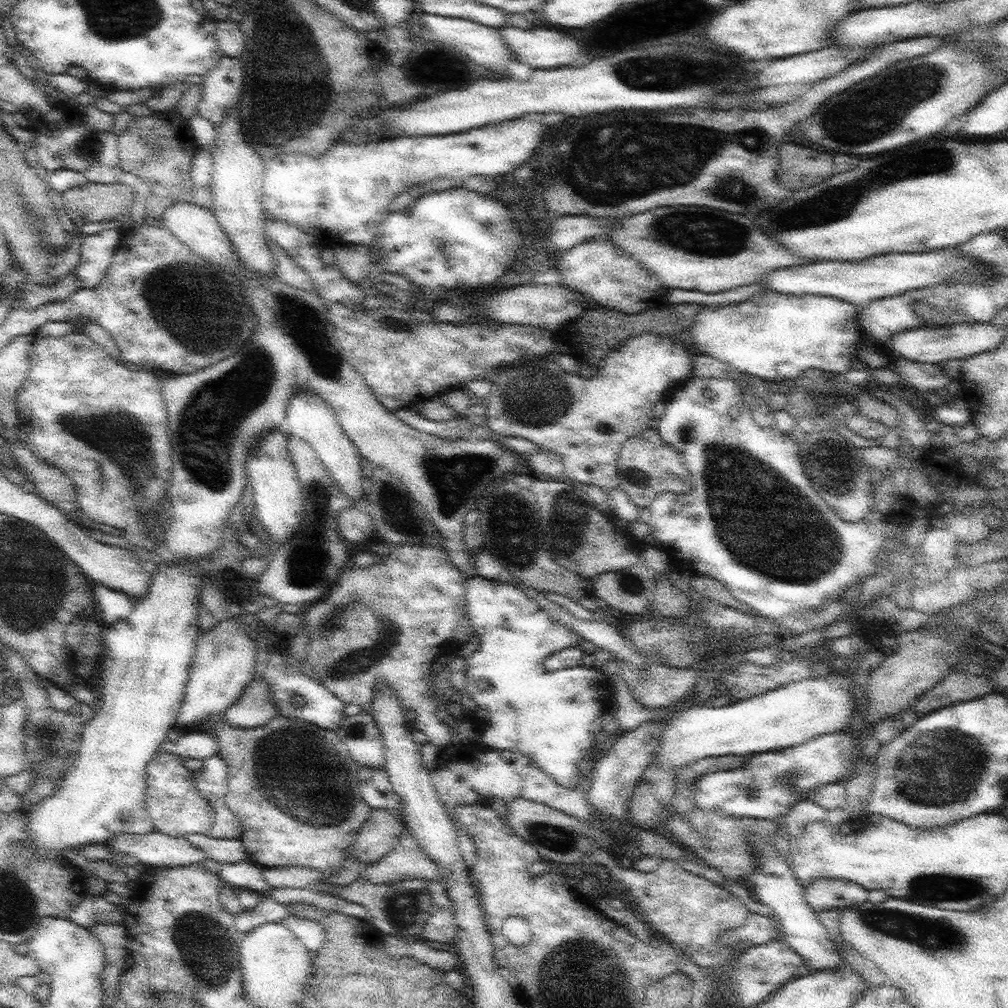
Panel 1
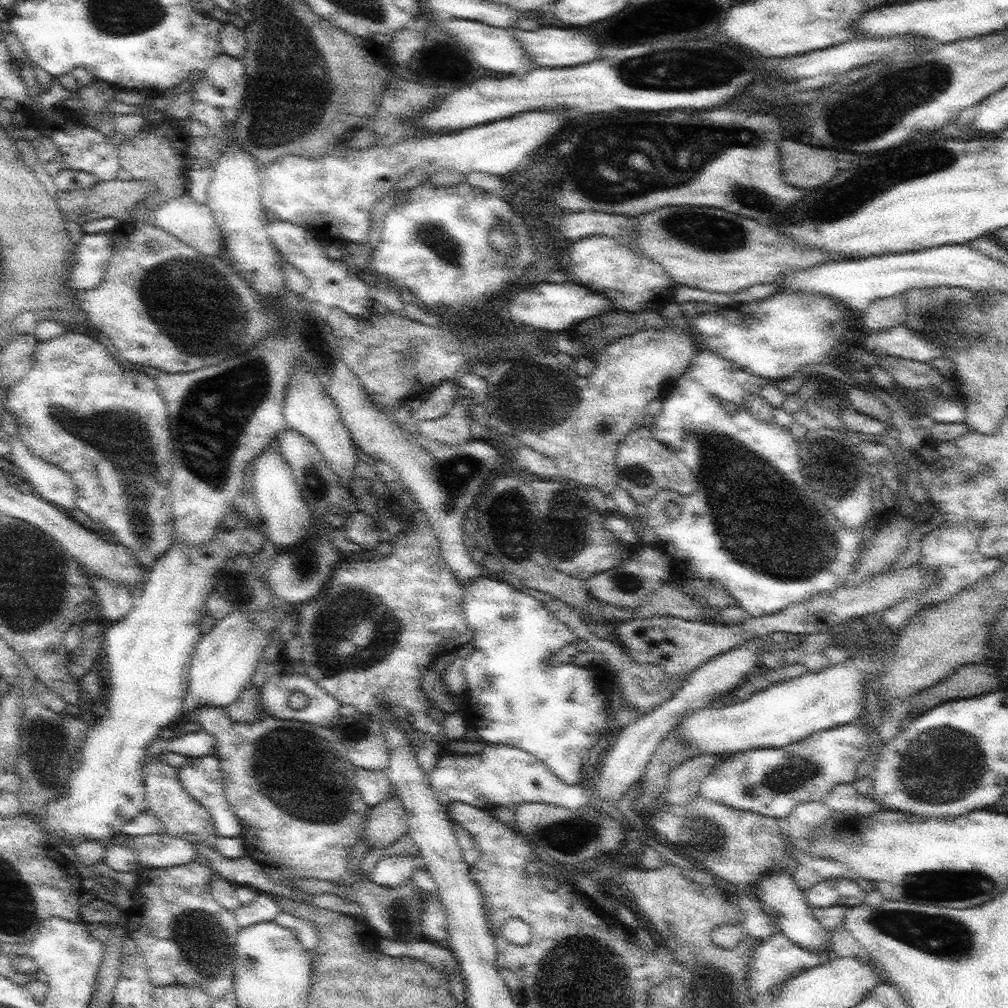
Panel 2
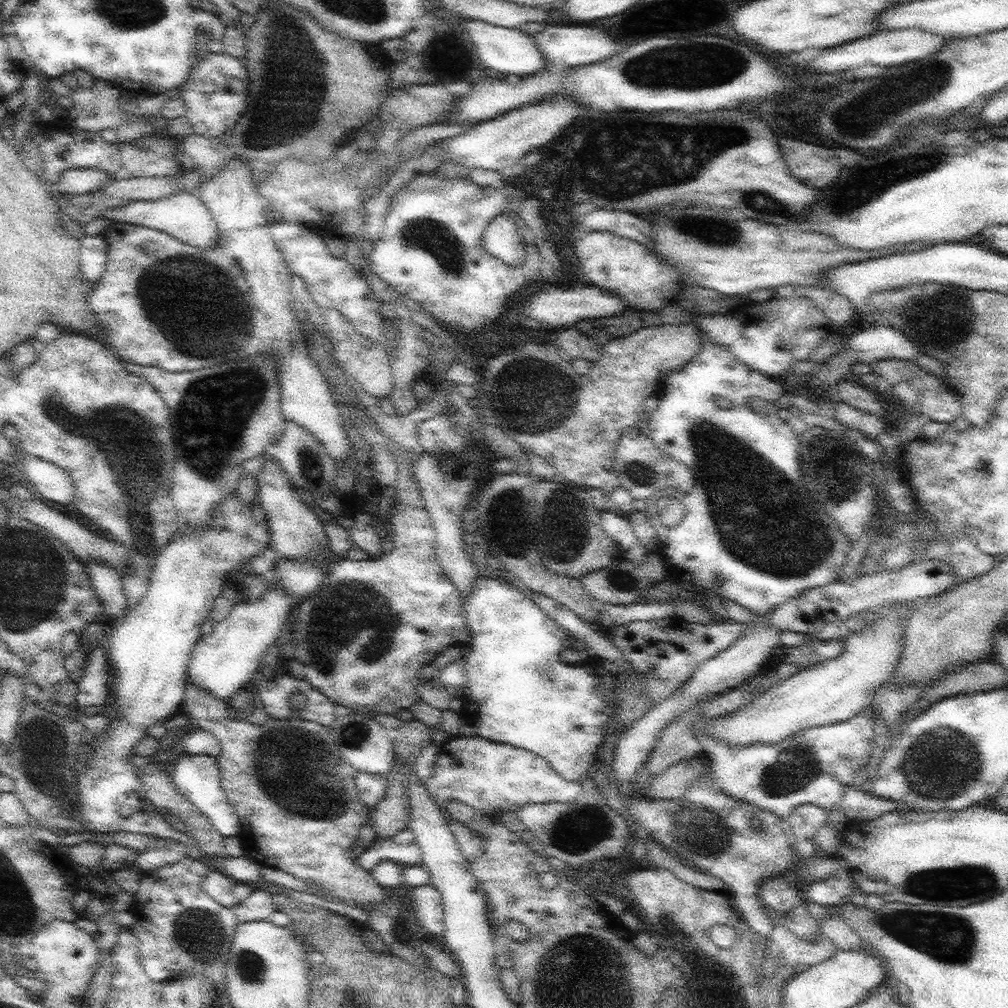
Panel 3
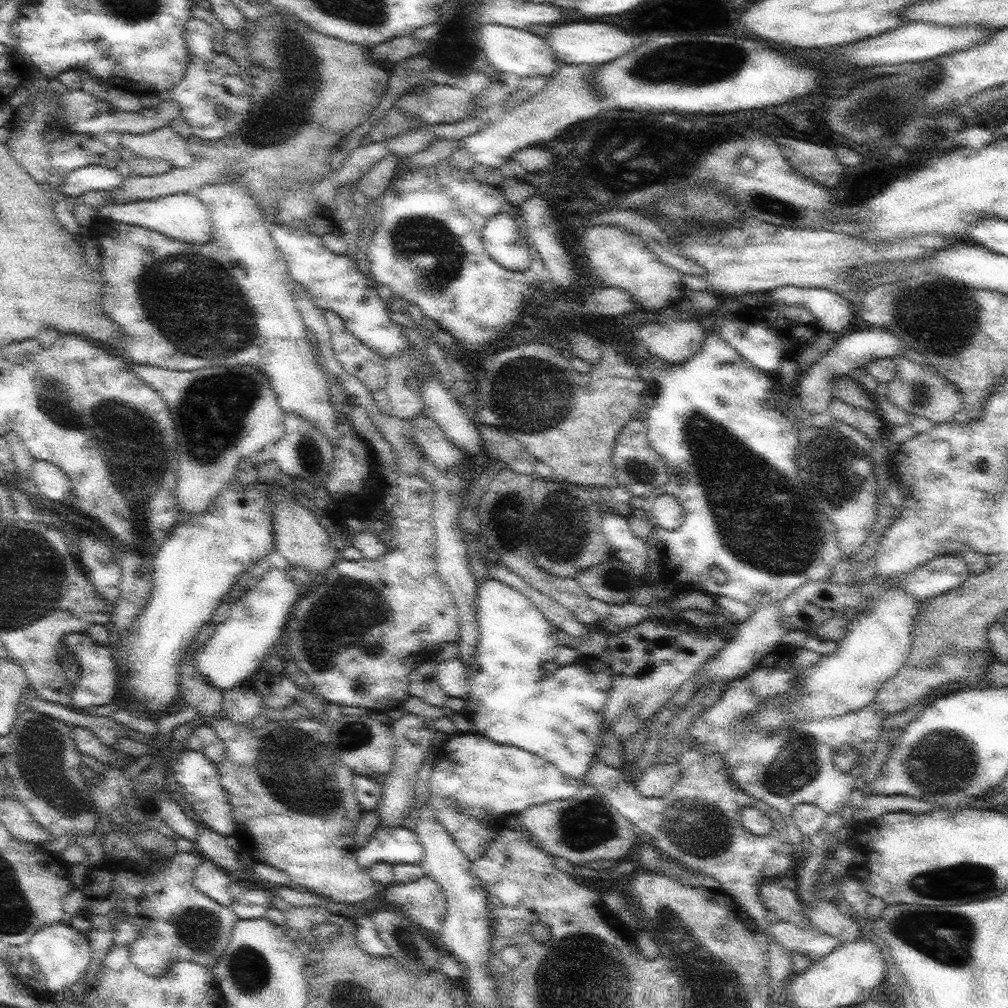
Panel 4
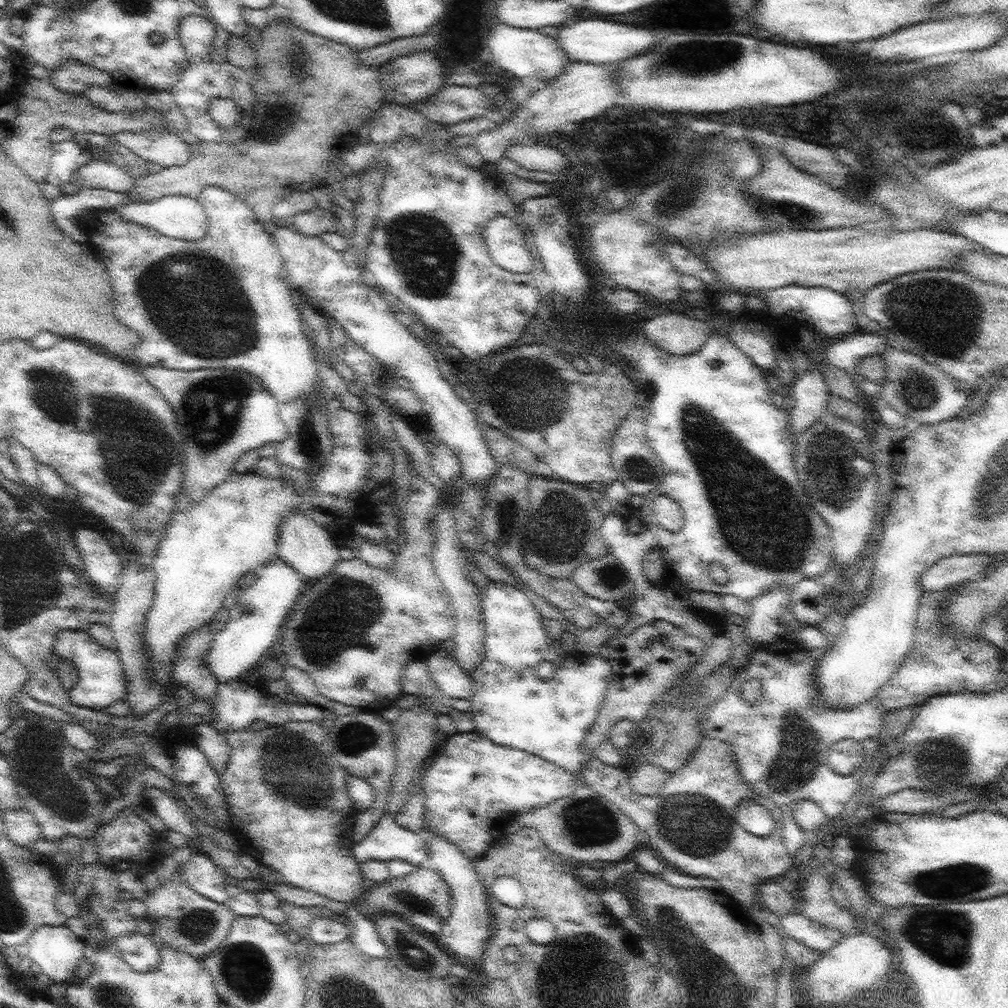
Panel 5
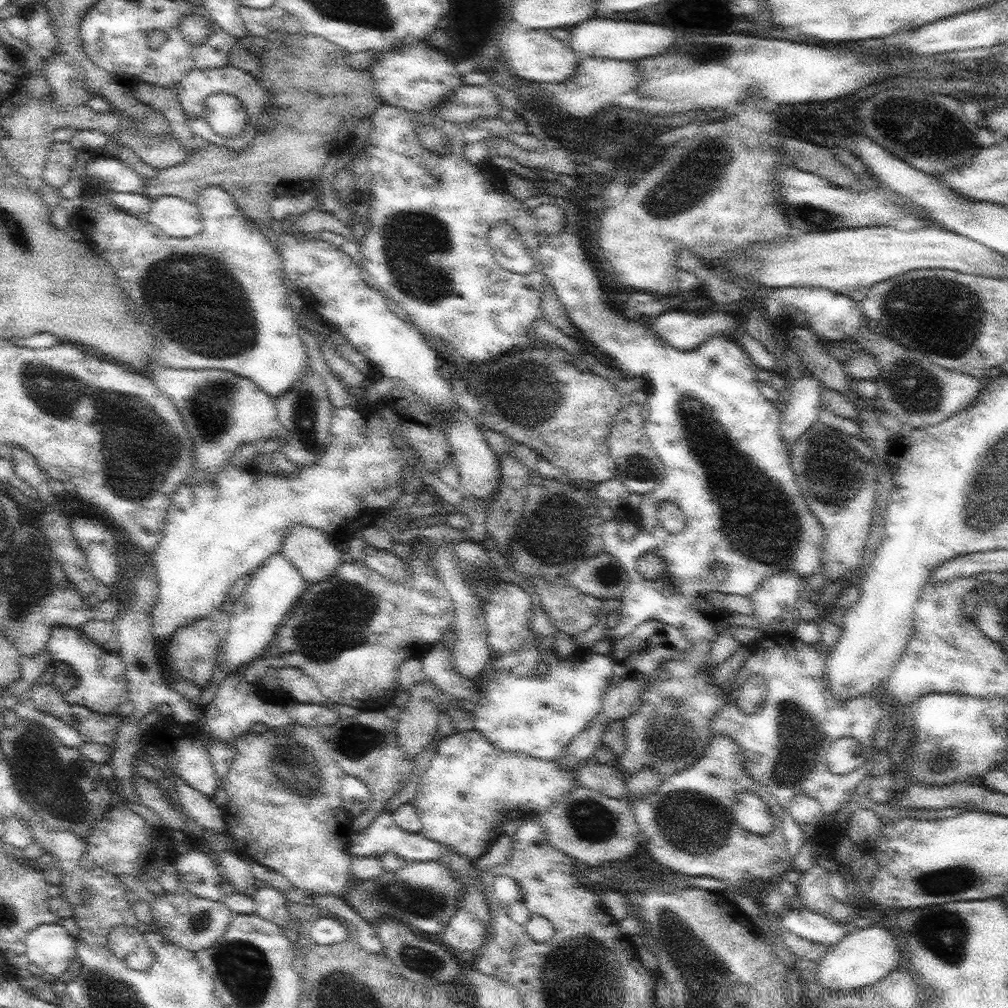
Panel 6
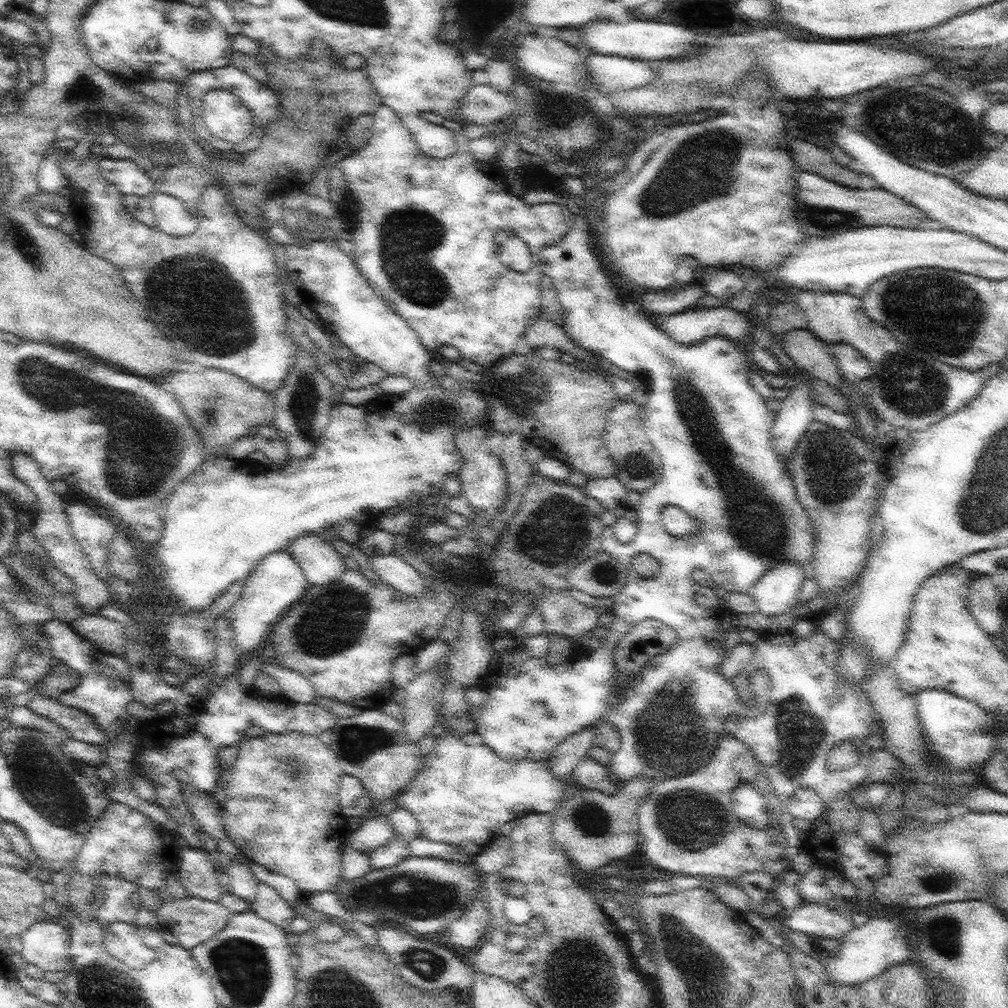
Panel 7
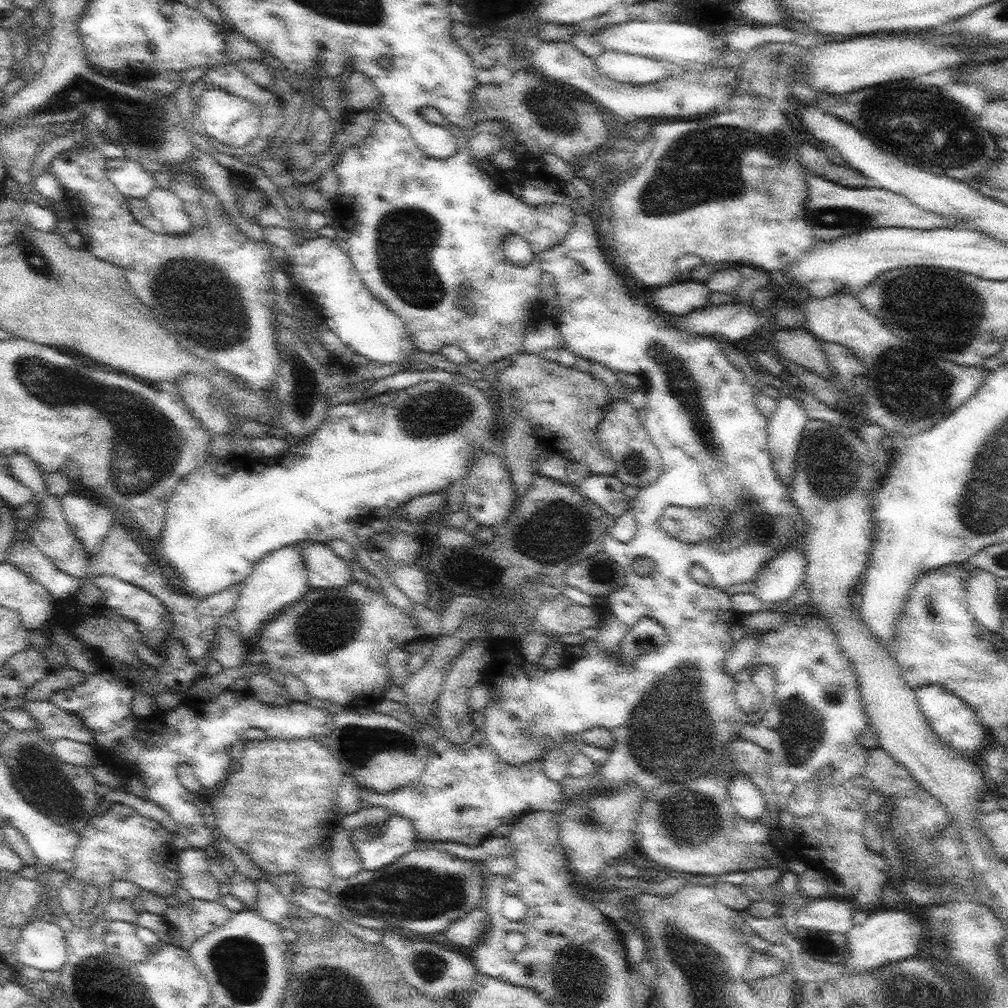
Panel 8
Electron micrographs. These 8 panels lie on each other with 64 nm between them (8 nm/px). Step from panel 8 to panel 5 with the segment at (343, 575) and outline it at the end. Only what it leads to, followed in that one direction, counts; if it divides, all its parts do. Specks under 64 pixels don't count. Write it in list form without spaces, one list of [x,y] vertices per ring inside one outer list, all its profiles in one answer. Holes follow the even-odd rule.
[[[293,513],[281,524],[277,556],[304,579],[326,577],[341,561],[340,548],[329,530],[304,513]]]

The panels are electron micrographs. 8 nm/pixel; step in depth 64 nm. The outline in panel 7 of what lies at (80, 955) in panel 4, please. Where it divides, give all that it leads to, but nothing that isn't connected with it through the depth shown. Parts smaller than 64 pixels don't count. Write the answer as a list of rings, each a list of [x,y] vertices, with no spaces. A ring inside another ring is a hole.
[[[36,922],[22,936],[19,949],[28,964],[36,964],[46,972],[70,969],[70,932],[58,922]]]

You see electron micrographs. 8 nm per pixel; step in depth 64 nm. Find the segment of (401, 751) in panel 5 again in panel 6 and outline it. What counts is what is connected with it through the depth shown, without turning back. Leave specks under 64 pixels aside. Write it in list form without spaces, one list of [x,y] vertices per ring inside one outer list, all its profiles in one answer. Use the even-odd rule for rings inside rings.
[[[424,679],[408,693],[409,699],[401,707],[396,732],[407,759],[414,759],[428,742],[434,741],[441,713],[436,704],[444,696],[432,679]]]

